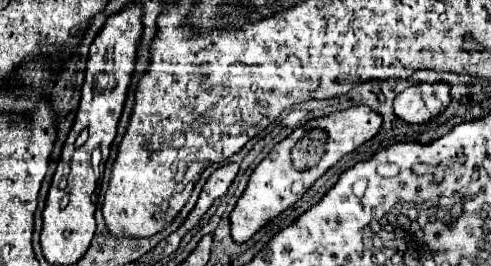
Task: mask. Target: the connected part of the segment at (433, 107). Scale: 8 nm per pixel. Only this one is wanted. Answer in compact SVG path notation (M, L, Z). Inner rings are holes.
M414 83L394 99L394 113L406 123L424 123L450 103L448 83Z

